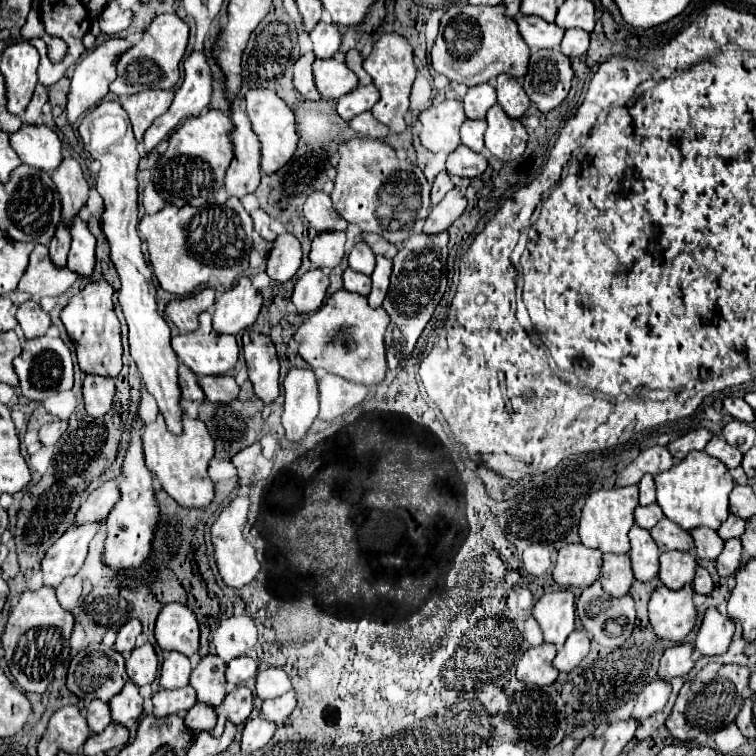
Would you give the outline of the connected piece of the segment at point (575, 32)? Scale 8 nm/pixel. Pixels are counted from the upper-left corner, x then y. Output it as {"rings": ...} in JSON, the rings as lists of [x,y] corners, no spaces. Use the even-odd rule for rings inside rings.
{"rings":[[[570,28],[564,34],[560,50],[568,58],[578,58],[588,50],[588,44],[590,44],[590,34],[588,32],[578,30],[578,28]]]}

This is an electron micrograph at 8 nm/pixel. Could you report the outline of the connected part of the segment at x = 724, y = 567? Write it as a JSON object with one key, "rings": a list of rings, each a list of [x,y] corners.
{"rings":[[[732,538],[724,542],[724,550],[716,560],[716,570],[720,576],[732,576],[740,566],[740,554],[742,554],[742,542],[740,538]]]}

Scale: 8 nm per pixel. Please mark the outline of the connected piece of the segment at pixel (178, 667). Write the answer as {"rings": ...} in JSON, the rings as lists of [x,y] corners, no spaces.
{"rings":[[[170,652],[160,668],[160,688],[176,690],[188,684],[190,660],[180,652]]]}

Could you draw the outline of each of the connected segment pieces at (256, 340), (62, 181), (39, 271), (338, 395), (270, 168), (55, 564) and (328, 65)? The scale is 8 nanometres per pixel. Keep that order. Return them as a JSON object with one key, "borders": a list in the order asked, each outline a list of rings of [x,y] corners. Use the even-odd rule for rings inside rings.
{"borders":[[[[244,332],[242,348],[256,396],[266,404],[274,402],[280,392],[280,364],[272,340],[260,332]]],[[[66,156],[64,158],[64,162],[60,164],[60,168],[54,170],[52,180],[54,180],[56,190],[60,194],[64,226],[70,228],[72,220],[84,208],[84,204],[88,200],[88,190],[90,188],[88,188],[86,180],[84,180],[84,174],[82,174],[80,164],[72,156]]],[[[36,244],[36,248],[30,254],[30,264],[26,268],[26,274],[18,282],[18,292],[26,292],[34,298],[44,296],[60,296],[64,294],[74,282],[78,280],[78,274],[64,268],[54,270],[54,264],[48,256],[48,248],[42,244]]],[[[334,374],[322,376],[318,382],[318,390],[320,390],[320,398],[324,394],[324,402],[320,402],[320,414],[318,414],[320,420],[334,420],[342,416],[344,412],[358,406],[368,394],[366,386],[352,384]],[[326,394],[328,394],[328,404],[326,404]]],[[[254,88],[246,92],[246,110],[252,122],[254,132],[258,134],[260,142],[262,142],[262,158],[260,158],[260,166],[266,174],[276,172],[280,166],[284,166],[298,144],[298,134],[296,134],[296,124],[294,124],[294,114],[288,108],[288,104],[272,90],[266,88]]],[[[100,522],[82,524],[66,530],[62,538],[50,546],[46,556],[42,558],[42,574],[44,574],[44,586],[56,588],[64,578],[74,576],[88,554],[88,544],[98,532]]],[[[338,58],[314,60],[312,70],[314,70],[314,84],[322,94],[322,98],[338,100],[340,96],[352,92],[358,86],[356,74],[348,70],[348,66]]]]}

